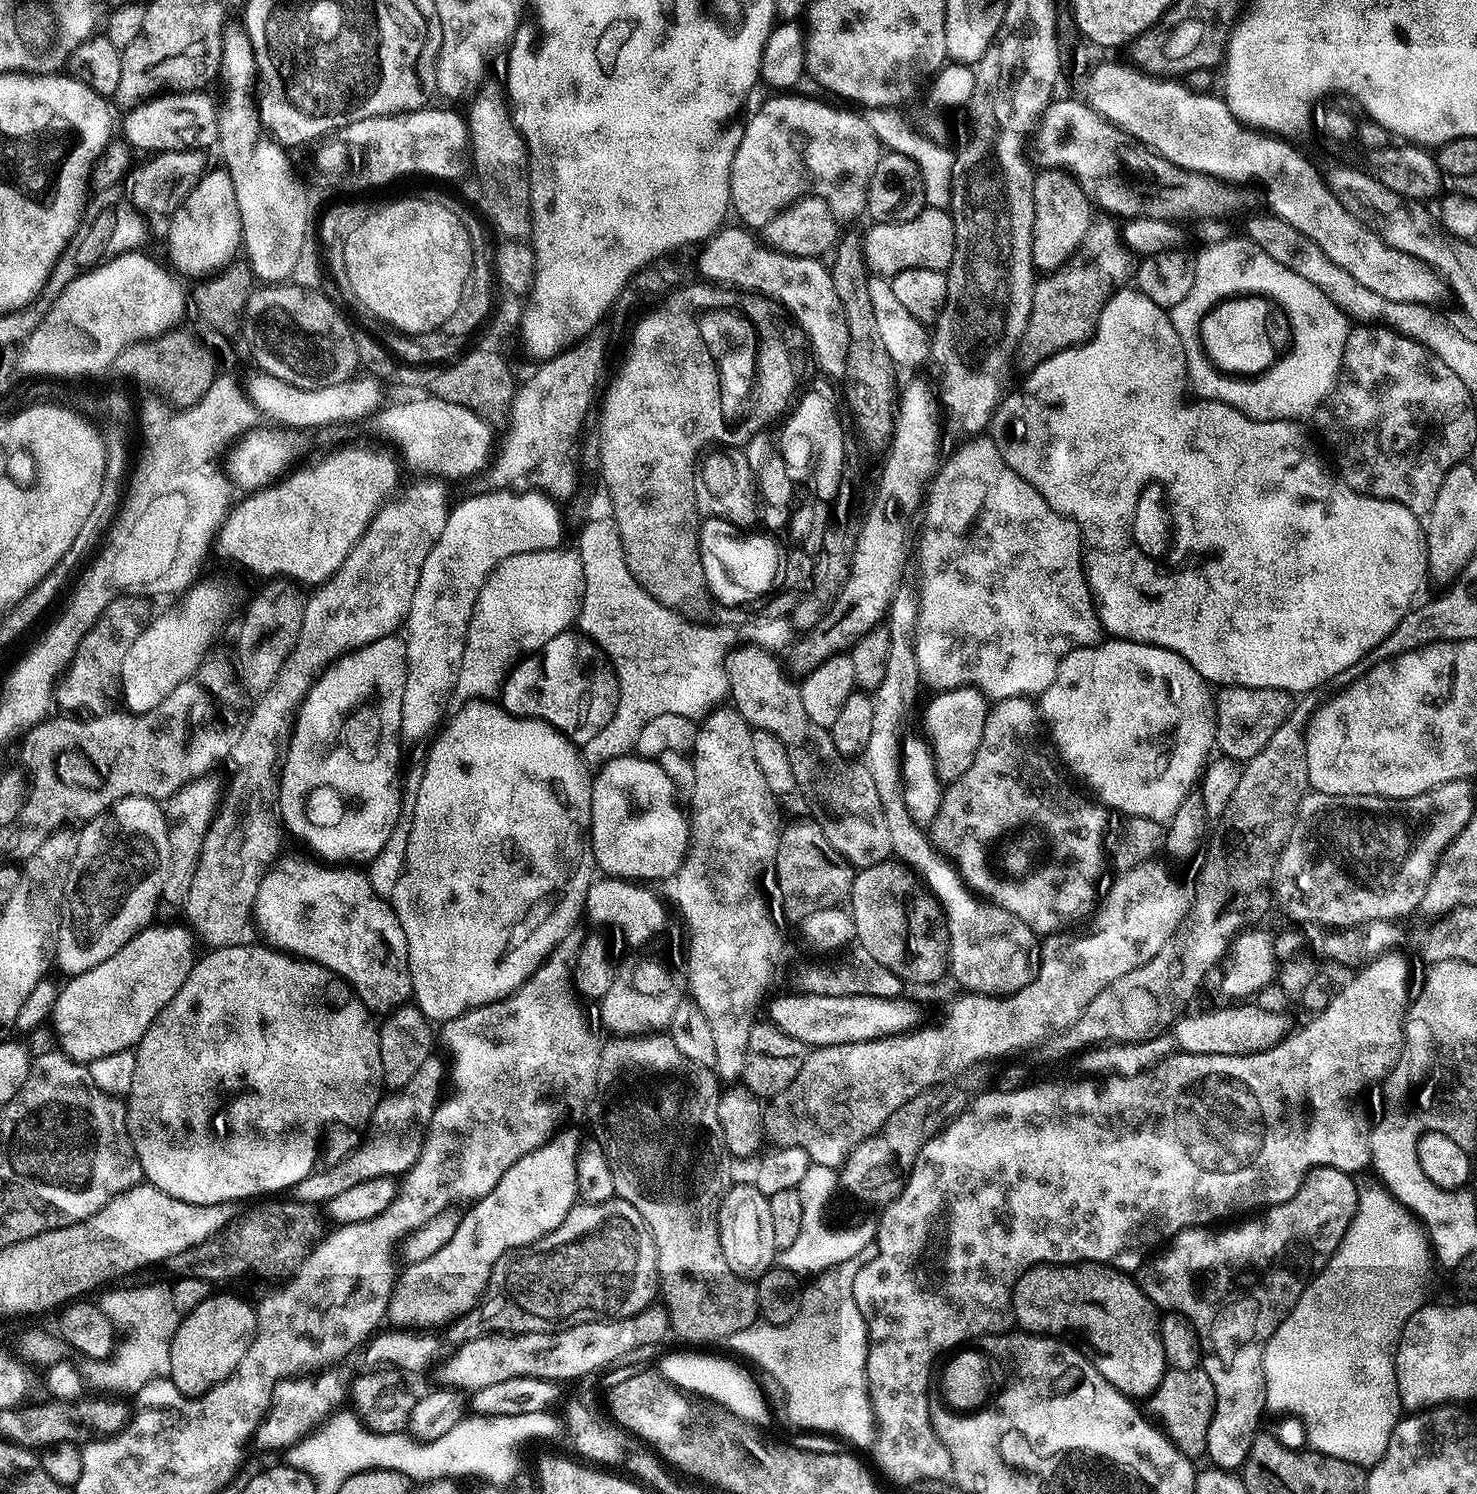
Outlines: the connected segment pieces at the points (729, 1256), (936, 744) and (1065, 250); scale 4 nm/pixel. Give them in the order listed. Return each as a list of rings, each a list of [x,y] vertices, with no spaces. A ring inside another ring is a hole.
[[[733,1183],[728,1193],[724,1195],[724,1200],[720,1204],[720,1241],[722,1242],[722,1254],[726,1254],[726,1262],[730,1270],[741,1280],[755,1282],[775,1265],[778,1249],[774,1246],[774,1225],[770,1218],[770,1202],[768,1197],[762,1194],[762,1190],[756,1188],[755,1183]]]
[[[949,688],[936,696],[924,708],[924,732],[936,763],[936,775],[941,781],[951,782],[964,774],[981,742],[982,730],[990,711],[989,701],[979,688]]]
[[[1046,168],[1035,173],[1032,263],[1040,270],[1055,270],[1080,248],[1094,223],[1094,205],[1071,172]]]

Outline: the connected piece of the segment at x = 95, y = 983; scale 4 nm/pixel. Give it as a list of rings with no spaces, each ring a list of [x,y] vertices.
[[[156,927],[143,928],[118,954],[71,977],[68,985],[57,991],[50,1027],[64,1055],[87,1066],[98,1058],[106,1058],[106,1054],[135,1049],[170,998],[182,990],[182,982],[186,982],[194,963],[193,933],[187,927]]]

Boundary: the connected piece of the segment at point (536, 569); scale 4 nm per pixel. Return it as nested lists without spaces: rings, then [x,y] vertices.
[[[561,546],[540,552],[514,554],[488,575],[476,599],[468,623],[462,662],[456,669],[456,687],[452,690],[451,699],[457,705],[477,698],[495,697],[495,692],[497,695],[503,689],[508,673],[519,661],[529,654],[539,653],[546,642],[550,642],[550,638],[569,631],[577,623],[584,597],[584,571],[579,551],[567,552],[566,548]]]

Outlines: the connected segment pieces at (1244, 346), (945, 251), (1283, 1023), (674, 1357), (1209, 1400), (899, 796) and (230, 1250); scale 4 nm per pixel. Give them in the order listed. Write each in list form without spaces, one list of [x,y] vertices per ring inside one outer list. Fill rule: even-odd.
[[[1232,297],[1217,304],[1200,324],[1200,340],[1208,359],[1229,375],[1253,376],[1275,363],[1274,344],[1268,330],[1269,301],[1265,297]]]
[[[925,207],[914,218],[897,224],[871,225],[872,229],[862,236],[864,262],[869,273],[880,278],[891,278],[902,270],[925,268],[944,272],[952,264],[956,235],[951,211],[943,208]]]
[[[1236,1002],[1233,1008],[1220,1008],[1214,1012],[1198,1012],[1194,1016],[1184,1014],[1176,1020],[1170,1035],[1176,1039],[1176,1048],[1182,1052],[1196,1054],[1226,1054],[1227,1056],[1249,1056],[1265,1052],[1288,1037],[1294,1023],[1287,1011],[1262,1010],[1255,1002]]]
[[[678,1350],[663,1356],[658,1371],[681,1391],[704,1396],[726,1408],[740,1419],[766,1426],[772,1420],[766,1396],[755,1376],[745,1363],[735,1357],[710,1354],[708,1350]]]
[[[1203,1367],[1194,1370],[1168,1368],[1155,1392],[1147,1397],[1146,1404],[1151,1419],[1159,1425],[1164,1435],[1183,1456],[1197,1458],[1196,1456],[1203,1457],[1207,1453],[1208,1431],[1214,1414],[1216,1395]]]
[[[905,586],[897,587],[892,594],[892,604],[889,608],[888,615],[886,617],[886,627],[888,629],[888,633],[890,634],[890,656],[887,659],[887,666],[886,666],[886,675],[882,678],[882,682],[876,688],[876,690],[871,695],[872,697],[872,705],[874,706],[873,709],[873,725],[872,725],[872,733],[870,734],[870,739],[867,743],[867,748],[864,751],[864,755],[862,757],[863,763],[866,764],[867,769],[870,773],[870,778],[874,781],[874,786],[877,787],[877,793],[879,802],[882,805],[882,812],[885,815],[886,821],[886,830],[890,833],[890,844],[892,848],[893,855],[899,860],[905,863],[910,868],[914,869],[917,872],[919,877],[922,877],[923,883],[925,887],[932,893],[933,896],[940,903],[940,907],[943,909],[945,913],[945,924],[948,927],[948,955],[949,955],[949,971],[950,976],[953,976],[954,979],[957,980],[958,983],[961,984],[961,989],[967,990],[969,993],[972,994],[987,994],[989,996],[1010,996],[1013,992],[1016,992],[1022,986],[1026,986],[1030,983],[1030,981],[1036,976],[1036,969],[1037,965],[1034,963],[1034,953],[1036,950],[1036,945],[1038,942],[1038,938],[1036,933],[1033,931],[1032,928],[1026,926],[1024,922],[1017,915],[1010,914],[1009,911],[1002,910],[1001,907],[998,907],[992,901],[985,901],[979,899],[978,896],[971,889],[969,889],[968,885],[964,883],[961,879],[959,872],[955,868],[955,865],[952,864],[951,861],[948,861],[936,848],[935,845],[932,844],[931,839],[927,836],[927,833],[914,822],[913,816],[910,812],[906,809],[904,796],[904,784],[901,782],[901,758],[903,756],[903,741],[905,735],[907,733],[906,726],[908,724],[908,720],[910,718],[910,714],[916,704],[916,700],[918,698],[918,686],[921,687],[922,681],[920,679],[920,671],[918,670],[917,658],[914,656],[913,652],[913,634],[916,633],[916,622],[917,622],[917,602],[919,600],[917,591],[912,587],[904,588]]]
[[[293,1200],[251,1207],[246,1212],[248,1220],[242,1228],[231,1230],[227,1226],[206,1242],[196,1244],[181,1254],[171,1255],[165,1260],[164,1268],[177,1279],[198,1278],[212,1286],[247,1275],[248,1266],[256,1266],[257,1275],[285,1279],[299,1268],[323,1237],[324,1229],[317,1212],[315,1205]]]

